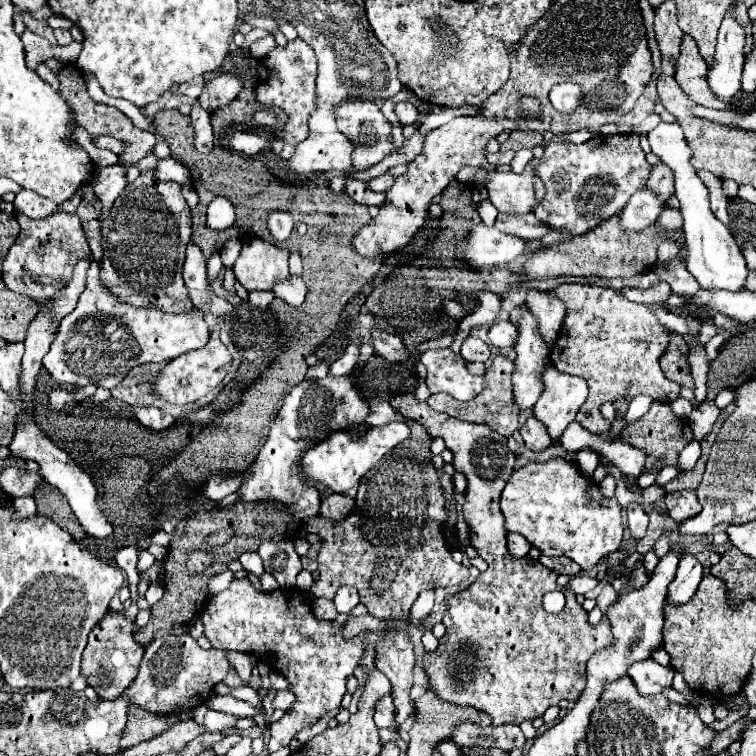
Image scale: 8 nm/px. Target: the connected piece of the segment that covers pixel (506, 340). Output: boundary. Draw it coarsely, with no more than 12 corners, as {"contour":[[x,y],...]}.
{"contour":[[510,320],[492,324],[488,338],[496,348],[512,348],[518,330]]}

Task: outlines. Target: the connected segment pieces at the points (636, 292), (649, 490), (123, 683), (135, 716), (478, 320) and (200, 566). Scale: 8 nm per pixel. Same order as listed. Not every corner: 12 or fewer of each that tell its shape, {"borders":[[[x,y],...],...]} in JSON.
{"borders":[[[663,281],[649,289],[624,287],[618,292],[630,301],[667,309],[671,287]],[[656,484],[642,489],[643,501],[654,503],[663,498],[665,490]],[[108,610],[82,654],[102,700],[134,682],[144,646],[134,620]],[[130,704],[122,750],[170,730],[168,714]],[[478,292],[480,306],[460,322],[450,347],[460,355],[471,328],[500,314],[498,294]],[[196,550],[188,560],[190,572],[202,572],[210,554]]]}

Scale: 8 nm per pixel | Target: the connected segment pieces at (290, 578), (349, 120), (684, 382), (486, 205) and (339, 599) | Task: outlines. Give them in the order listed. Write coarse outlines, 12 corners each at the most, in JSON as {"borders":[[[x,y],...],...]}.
{"borders":[[[266,540],[258,554],[280,586],[296,586],[302,562],[292,540]],[[372,100],[340,106],[356,170],[394,150],[392,124]],[[678,332],[660,358],[662,372],[680,386],[694,388],[688,346]],[[486,200],[476,210],[484,224],[494,224],[498,210]],[[340,586],[334,598],[336,610],[348,614],[358,602],[352,586]]]}

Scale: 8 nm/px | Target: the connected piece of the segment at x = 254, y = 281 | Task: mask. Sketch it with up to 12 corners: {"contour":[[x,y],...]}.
{"contour":[[244,242],[234,274],[248,290],[290,278],[286,248]]}

